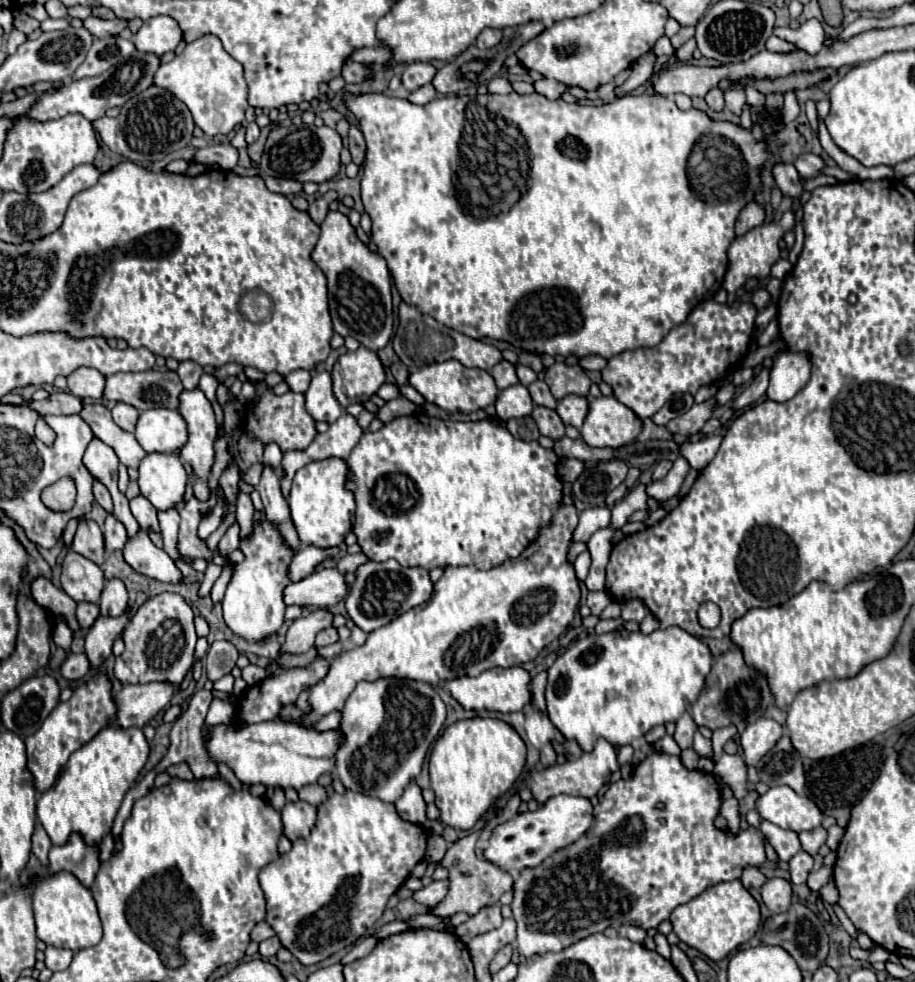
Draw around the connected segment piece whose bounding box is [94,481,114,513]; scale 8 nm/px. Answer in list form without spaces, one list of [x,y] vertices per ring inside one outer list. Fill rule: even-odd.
[[[94,481],[94,499],[102,505],[104,511],[108,511],[108,513],[114,511],[114,505],[112,505],[112,497],[110,497],[110,493],[108,493],[106,487],[102,487],[102,483],[98,483],[98,481]]]

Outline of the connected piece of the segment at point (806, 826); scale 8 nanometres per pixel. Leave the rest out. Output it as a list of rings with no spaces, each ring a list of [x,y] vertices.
[[[772,787],[756,801],[762,819],[790,831],[810,831],[822,823],[822,813],[808,799],[796,795],[790,787]]]

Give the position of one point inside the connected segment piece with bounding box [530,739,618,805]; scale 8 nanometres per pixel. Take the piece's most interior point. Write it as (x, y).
(583, 777)

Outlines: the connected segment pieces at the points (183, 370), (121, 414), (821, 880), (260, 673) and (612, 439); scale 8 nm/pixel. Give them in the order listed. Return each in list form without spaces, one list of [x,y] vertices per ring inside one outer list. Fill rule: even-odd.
[[[182,361],[180,367],[178,367],[178,375],[182,379],[182,385],[190,391],[198,387],[198,381],[200,381],[202,373],[204,373],[204,369],[194,361]]]
[[[118,403],[118,405],[112,409],[112,419],[114,419],[114,423],[116,423],[120,429],[128,431],[128,433],[134,433],[136,423],[138,423],[138,415],[140,415],[140,413],[138,413],[134,407],[126,405],[126,403]]]
[[[830,851],[830,853],[824,857],[822,867],[820,867],[820,869],[816,869],[816,871],[812,871],[812,873],[808,875],[806,885],[808,885],[812,891],[820,891],[824,885],[828,885],[828,883],[830,883],[834,861],[836,861],[836,853],[834,853],[834,851]]]
[[[248,665],[246,669],[242,669],[242,679],[248,683],[248,685],[258,685],[262,683],[262,679],[266,679],[268,673],[266,669],[258,667],[258,665]]]
[[[592,397],[580,435],[590,447],[618,449],[634,441],[640,431],[642,421],[626,405],[614,397]]]

